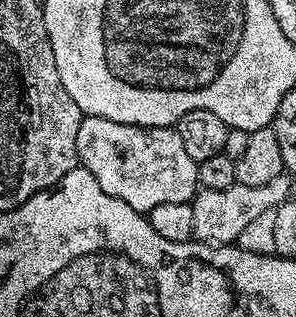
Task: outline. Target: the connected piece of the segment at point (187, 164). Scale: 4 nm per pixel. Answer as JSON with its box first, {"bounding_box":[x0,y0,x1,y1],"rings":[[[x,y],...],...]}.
{"bounding_box":[76,116,198,214],"rings":[[[84,116],[78,126],[78,150],[76,151],[79,163],[90,174],[94,174],[94,182],[106,190],[114,198],[126,202],[126,206],[135,212],[147,214],[154,210],[154,206],[163,206],[165,202],[189,203],[198,191],[196,182],[197,160],[186,154],[182,147],[182,138],[176,133],[175,127],[143,128],[137,124],[123,124],[110,122],[110,118]]]}

